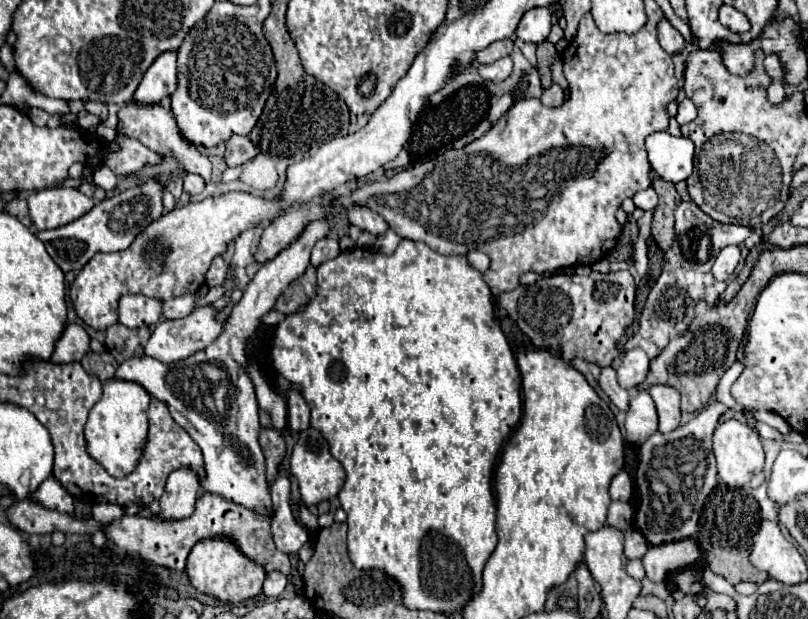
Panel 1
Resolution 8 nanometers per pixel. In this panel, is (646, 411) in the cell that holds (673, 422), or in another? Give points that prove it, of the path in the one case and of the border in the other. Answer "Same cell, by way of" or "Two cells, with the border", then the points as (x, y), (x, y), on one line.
Two cells, with the border (647, 389), (648, 394), (652, 397), (652, 400), (654, 400), (654, 404), (656, 405), (657, 415), (659, 418), (658, 431)

